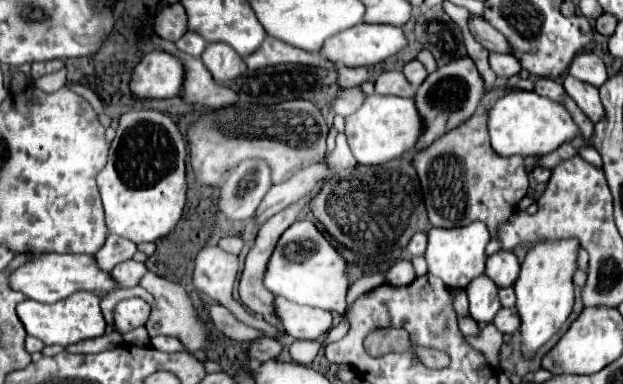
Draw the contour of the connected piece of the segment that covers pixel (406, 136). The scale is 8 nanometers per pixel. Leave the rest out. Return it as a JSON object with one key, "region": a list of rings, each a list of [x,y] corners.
{"region":[[[369,95],[363,107],[345,119],[345,135],[355,159],[361,165],[381,165],[385,161],[399,159],[405,149],[411,151],[421,135],[421,115],[413,107],[413,99],[391,97],[391,95]]]}

